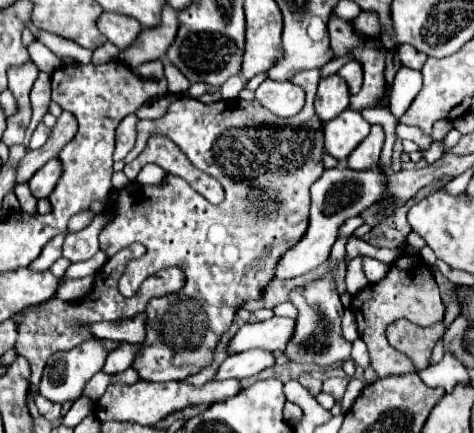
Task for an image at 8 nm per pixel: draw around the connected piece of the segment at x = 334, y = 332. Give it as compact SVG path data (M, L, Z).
M331 269L321 279L307 283L305 287L297 287L289 293L289 303L297 307L295 331L291 341L287 343L283 355L293 363L309 363L309 365L335 365L345 361L351 355L351 343L341 335L341 317L343 305L339 299L339 291L335 285L335 271Z

